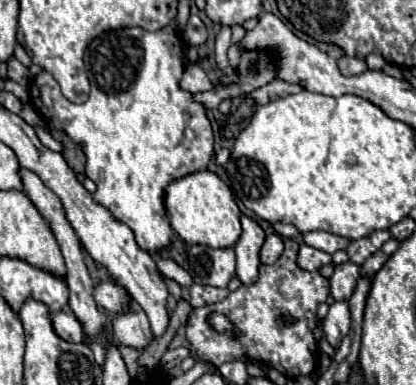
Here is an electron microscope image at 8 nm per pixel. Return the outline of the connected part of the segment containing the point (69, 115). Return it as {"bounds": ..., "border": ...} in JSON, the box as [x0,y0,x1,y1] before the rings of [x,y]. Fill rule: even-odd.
{"bounds":[30,24,214,252],"border":[[[174,24],[158,32],[146,32],[142,28],[112,30],[90,42],[84,54],[86,68],[90,70],[92,92],[84,104],[72,104],[62,92],[58,82],[40,72],[30,86],[30,102],[42,114],[42,118],[56,130],[66,132],[86,154],[86,176],[98,186],[94,202],[112,212],[112,216],[124,222],[136,236],[136,242],[146,252],[160,252],[174,240],[174,230],[168,222],[164,208],[164,190],[170,182],[206,168],[214,154],[212,128],[202,104],[192,100],[190,92],[184,92],[178,82],[184,72],[182,40],[178,38]]]}

